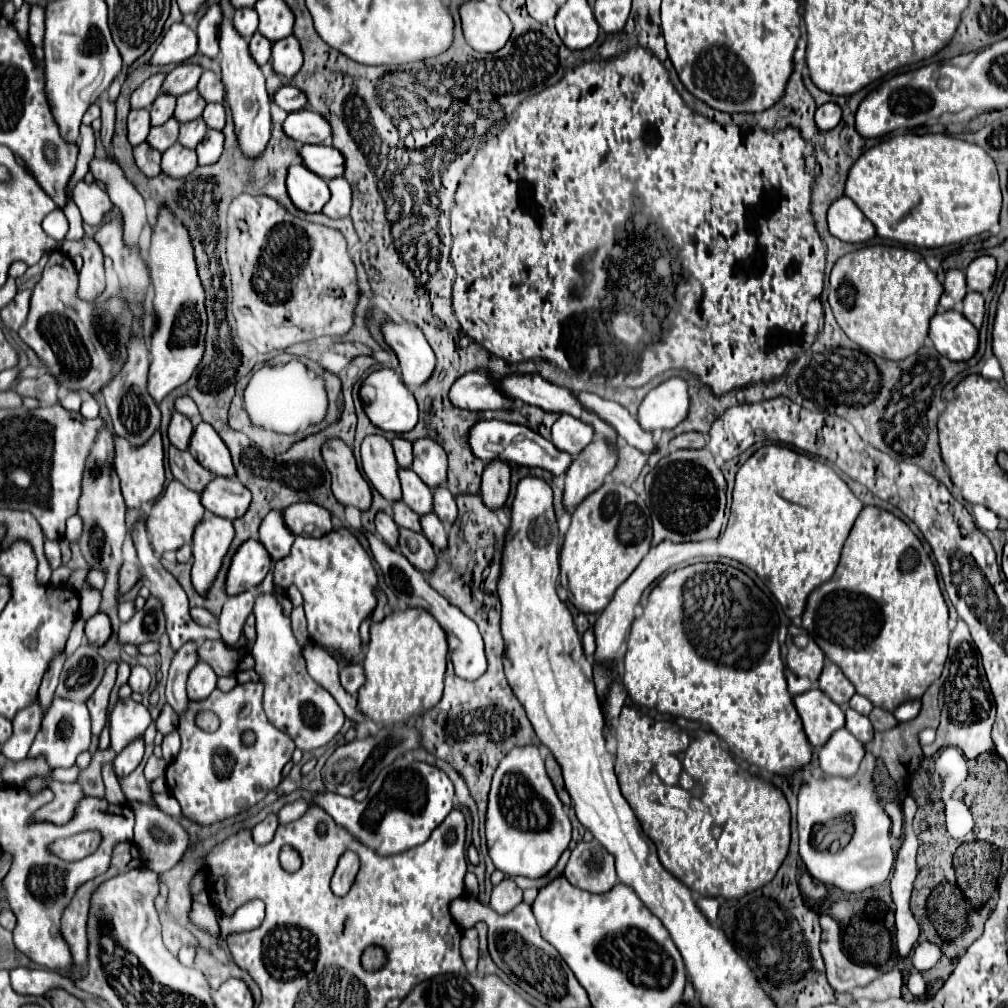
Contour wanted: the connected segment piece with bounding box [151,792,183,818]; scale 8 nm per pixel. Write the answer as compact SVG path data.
M151 792L151 798L155 802L155 806L159 806L165 814L173 816L173 818L181 818L181 808L179 808L179 802L171 796L171 794L155 794Z

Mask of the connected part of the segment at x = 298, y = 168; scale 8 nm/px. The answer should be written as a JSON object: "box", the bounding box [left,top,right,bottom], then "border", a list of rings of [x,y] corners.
{"box":[287,164,329,212],"border":[[[293,164],[287,174],[287,194],[291,196],[291,202],[301,212],[321,212],[323,206],[329,200],[329,188],[327,182],[307,168],[303,164]]]}

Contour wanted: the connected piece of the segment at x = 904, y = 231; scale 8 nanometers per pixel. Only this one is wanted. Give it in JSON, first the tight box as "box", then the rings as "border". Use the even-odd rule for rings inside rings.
{"box":[845,134,1001,248],"border":[[[903,134],[867,150],[851,168],[845,196],[849,196],[861,212],[875,224],[881,238],[913,244],[919,248],[941,248],[961,240],[969,240],[991,230],[1001,214],[1001,188],[995,162],[983,148],[945,134]]]}

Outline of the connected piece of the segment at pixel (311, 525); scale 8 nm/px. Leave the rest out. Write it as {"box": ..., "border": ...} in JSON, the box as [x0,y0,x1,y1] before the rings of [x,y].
{"box":[283,502,333,538],"border":[[[299,502],[283,508],[283,522],[285,526],[295,534],[295,536],[311,536],[319,538],[325,536],[327,532],[333,530],[331,524],[331,514],[323,510],[319,504],[311,502]]]}

